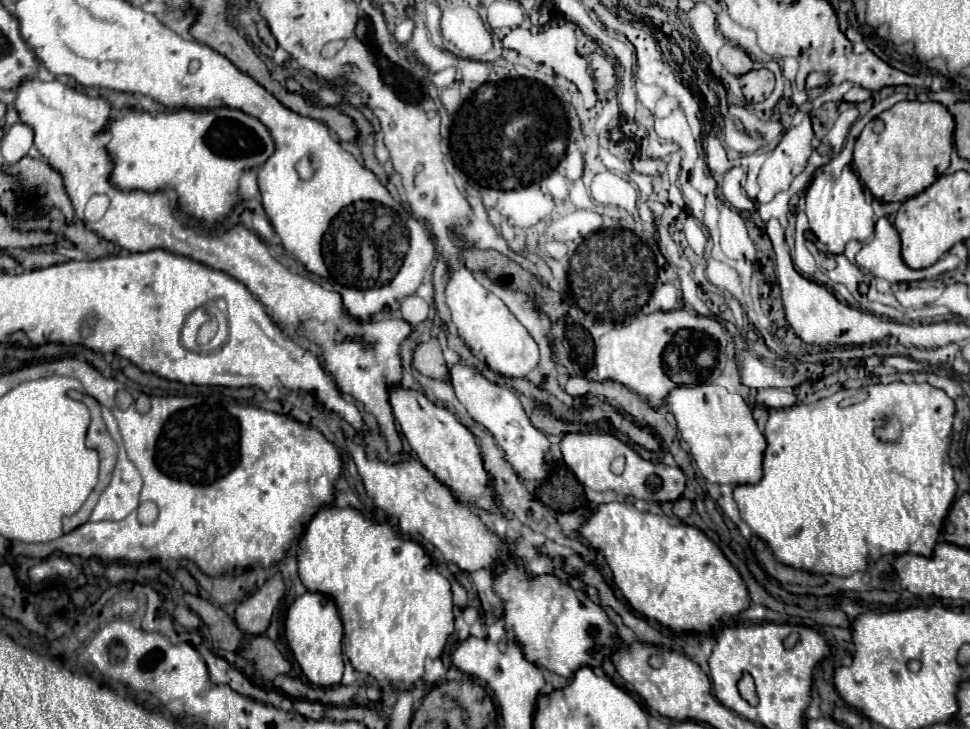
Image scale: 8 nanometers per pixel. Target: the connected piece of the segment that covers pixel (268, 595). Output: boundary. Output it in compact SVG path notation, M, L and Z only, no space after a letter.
M276 574L262 588L258 588L254 594L250 594L246 600L238 604L234 616L238 628L254 636L266 634L274 608L280 604L282 596L284 596L284 580L280 574Z

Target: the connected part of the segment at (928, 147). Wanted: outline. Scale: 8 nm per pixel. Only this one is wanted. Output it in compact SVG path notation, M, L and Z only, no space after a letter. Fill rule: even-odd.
M898 102L896 106L892 106L890 110L882 112L878 116L878 120L882 120L884 128L882 132L874 130L874 122L866 124L866 128L862 130L862 134L858 136L856 144L854 144L854 168L858 172L858 178L866 184L866 188L872 192L872 196L876 200L882 202L904 202L920 192L924 192L930 184L934 184L948 168L950 164L950 152L952 152L952 134L954 134L954 118L948 112L946 106L942 106L940 102Z

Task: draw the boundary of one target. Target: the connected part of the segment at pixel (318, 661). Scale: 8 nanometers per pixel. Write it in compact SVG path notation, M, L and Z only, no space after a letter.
M306 592L294 600L286 614L286 640L304 676L316 686L336 686L342 680L342 622L334 600L320 592Z

